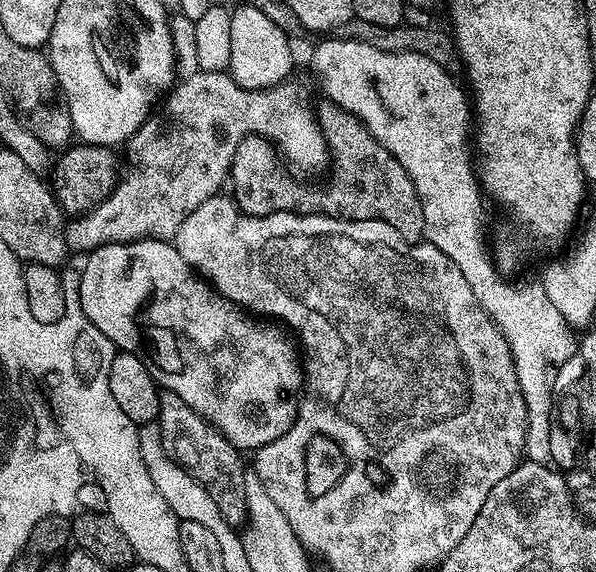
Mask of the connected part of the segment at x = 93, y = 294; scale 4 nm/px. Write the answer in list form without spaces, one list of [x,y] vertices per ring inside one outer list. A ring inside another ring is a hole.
[[[138,239],[136,243],[108,243],[106,247],[88,252],[86,259],[89,260],[86,261],[85,268],[81,271],[81,293],[79,293],[83,313],[93,322],[95,329],[103,333],[103,337],[113,342],[117,351],[132,351],[134,355],[145,360],[147,369],[153,380],[157,382],[158,388],[175,393],[175,397],[179,397],[191,409],[195,409],[195,413],[202,415],[208,423],[221,432],[223,437],[227,437],[227,441],[231,441],[233,447],[242,453],[256,452],[257,448],[265,447],[271,441],[283,437],[283,433],[291,429],[297,416],[299,396],[303,390],[303,367],[299,362],[295,347],[295,352],[293,352],[292,345],[275,328],[260,327],[257,324],[260,322],[256,318],[250,317],[230,299],[224,299],[213,286],[187,265],[187,261],[183,261],[183,257],[179,257],[172,242],[163,239]]]

